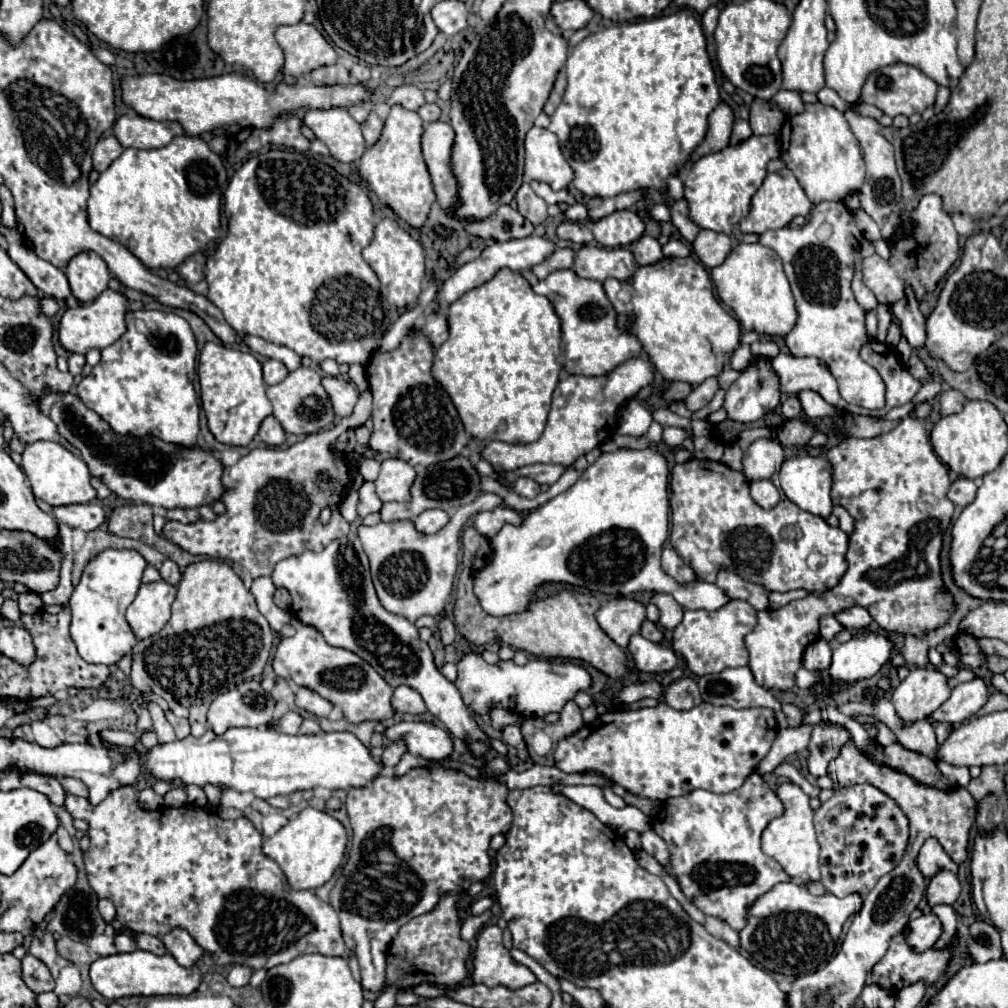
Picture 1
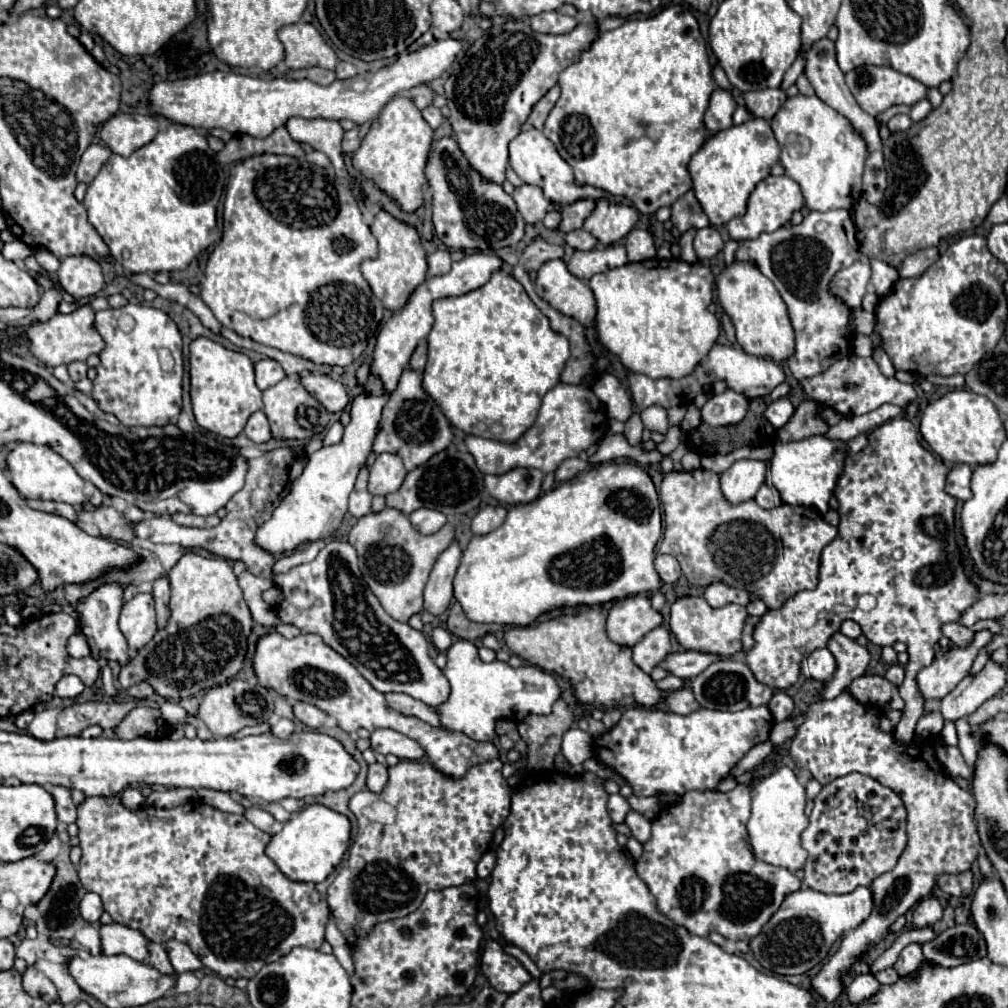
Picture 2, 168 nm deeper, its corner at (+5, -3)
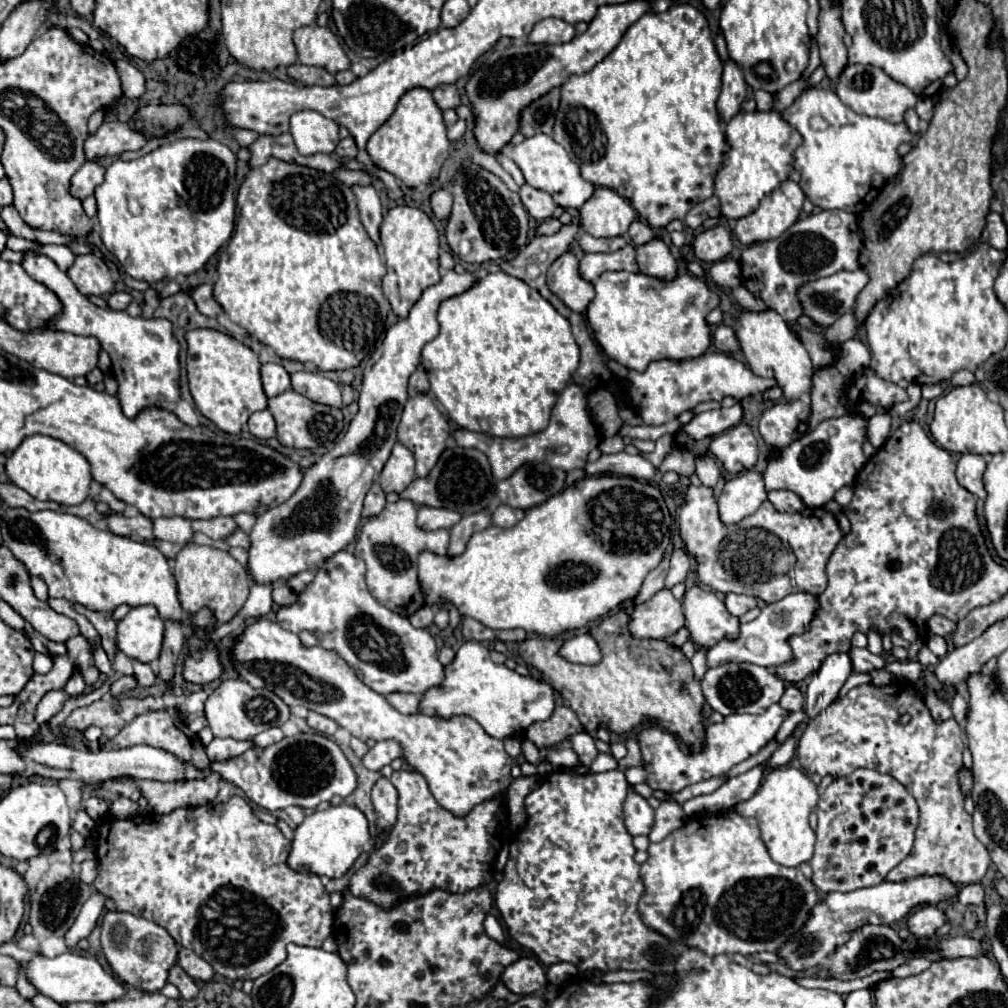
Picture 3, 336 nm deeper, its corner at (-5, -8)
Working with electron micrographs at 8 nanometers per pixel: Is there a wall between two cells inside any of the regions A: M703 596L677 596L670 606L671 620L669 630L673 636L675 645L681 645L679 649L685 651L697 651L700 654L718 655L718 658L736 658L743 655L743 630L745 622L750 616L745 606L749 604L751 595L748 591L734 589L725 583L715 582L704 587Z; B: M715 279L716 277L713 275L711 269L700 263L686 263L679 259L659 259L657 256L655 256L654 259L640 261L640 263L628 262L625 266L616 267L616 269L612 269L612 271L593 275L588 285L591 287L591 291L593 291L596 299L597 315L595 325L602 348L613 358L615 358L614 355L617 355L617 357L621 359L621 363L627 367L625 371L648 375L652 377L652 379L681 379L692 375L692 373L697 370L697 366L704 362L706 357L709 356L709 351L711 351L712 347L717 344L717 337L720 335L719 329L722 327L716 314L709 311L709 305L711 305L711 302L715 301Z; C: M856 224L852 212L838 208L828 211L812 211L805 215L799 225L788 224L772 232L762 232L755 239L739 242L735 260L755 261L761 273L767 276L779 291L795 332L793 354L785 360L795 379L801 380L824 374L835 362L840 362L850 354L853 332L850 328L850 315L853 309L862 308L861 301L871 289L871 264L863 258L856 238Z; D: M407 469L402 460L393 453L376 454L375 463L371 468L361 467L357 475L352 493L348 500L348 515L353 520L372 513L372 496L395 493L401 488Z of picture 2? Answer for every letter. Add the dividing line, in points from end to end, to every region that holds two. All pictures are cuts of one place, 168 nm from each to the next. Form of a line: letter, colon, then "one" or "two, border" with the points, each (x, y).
A: two, border (703, 596), (714, 607), (722, 606), (728, 602), (735, 602), (744, 606)
B: one
C: two, border (863, 258), (855, 260), (843, 268), (832, 279), (829, 286), (829, 289), (851, 310)
D: two, border (368, 468), (367, 490), (372, 495)

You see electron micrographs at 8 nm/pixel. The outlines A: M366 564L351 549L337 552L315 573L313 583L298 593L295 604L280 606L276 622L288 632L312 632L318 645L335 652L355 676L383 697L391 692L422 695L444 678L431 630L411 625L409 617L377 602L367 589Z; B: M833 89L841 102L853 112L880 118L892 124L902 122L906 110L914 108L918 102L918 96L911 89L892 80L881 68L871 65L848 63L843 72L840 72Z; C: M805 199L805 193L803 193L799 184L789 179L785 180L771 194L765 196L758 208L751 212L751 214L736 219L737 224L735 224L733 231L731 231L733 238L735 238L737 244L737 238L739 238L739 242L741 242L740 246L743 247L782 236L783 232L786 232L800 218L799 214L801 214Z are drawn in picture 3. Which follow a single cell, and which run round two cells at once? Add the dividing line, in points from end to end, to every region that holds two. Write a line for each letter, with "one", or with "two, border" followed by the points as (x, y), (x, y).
A: one
B: one
C: one

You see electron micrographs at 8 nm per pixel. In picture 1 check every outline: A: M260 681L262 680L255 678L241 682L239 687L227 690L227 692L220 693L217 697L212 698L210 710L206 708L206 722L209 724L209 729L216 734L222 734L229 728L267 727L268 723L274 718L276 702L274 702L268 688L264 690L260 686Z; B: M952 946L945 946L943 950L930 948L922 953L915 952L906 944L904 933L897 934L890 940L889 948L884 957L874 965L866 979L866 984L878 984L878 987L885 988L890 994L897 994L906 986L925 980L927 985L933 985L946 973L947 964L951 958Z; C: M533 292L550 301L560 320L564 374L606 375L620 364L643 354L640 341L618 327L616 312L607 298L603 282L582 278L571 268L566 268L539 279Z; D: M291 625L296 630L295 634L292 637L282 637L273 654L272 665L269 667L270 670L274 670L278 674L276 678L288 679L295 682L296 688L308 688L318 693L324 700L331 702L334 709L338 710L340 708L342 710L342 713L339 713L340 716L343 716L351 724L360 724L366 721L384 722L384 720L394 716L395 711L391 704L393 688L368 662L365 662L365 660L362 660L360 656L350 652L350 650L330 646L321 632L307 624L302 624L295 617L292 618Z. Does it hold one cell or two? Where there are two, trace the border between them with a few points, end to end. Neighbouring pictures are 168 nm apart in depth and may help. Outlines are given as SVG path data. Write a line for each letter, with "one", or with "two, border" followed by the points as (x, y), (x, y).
A: one
B: one
C: one
D: one

